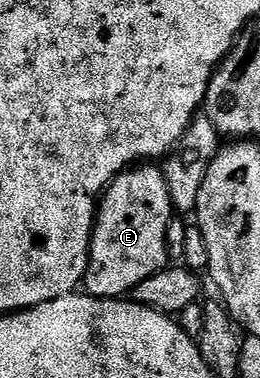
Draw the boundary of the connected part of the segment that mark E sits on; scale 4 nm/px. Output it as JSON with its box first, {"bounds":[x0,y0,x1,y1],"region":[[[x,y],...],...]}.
{"bounds":[83,166,172,300],"region":[[[133,166],[120,173],[98,201],[83,291],[100,300],[124,298],[146,278],[162,271],[169,263],[166,234],[172,219],[170,190],[159,167]]]}

